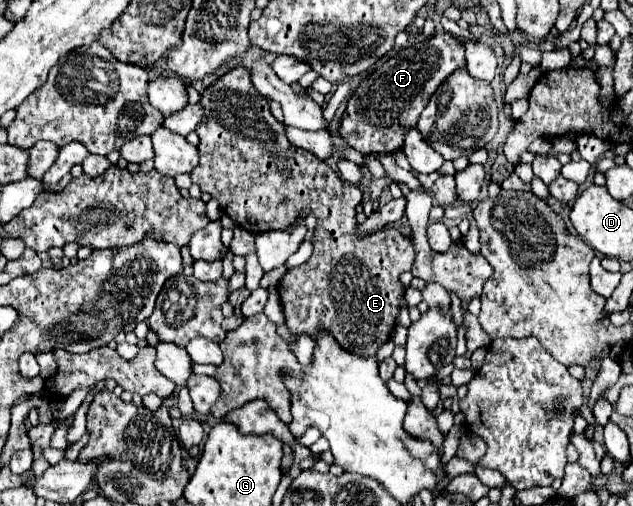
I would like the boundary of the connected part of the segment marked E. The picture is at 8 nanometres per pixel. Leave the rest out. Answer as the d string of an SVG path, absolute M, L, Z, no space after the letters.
M236 66L234 70L230 70L228 74L224 74L220 80L216 80L212 86L208 86L208 88L202 92L200 104L204 106L206 116L204 116L204 120L202 120L202 122L198 124L198 128L196 128L196 132L198 132L198 136L200 136L200 144L198 144L200 164L198 164L198 166L194 168L194 172L192 172L192 182L198 184L202 192L212 194L212 196L220 202L220 208L224 210L224 214L228 214L238 226L242 226L244 230L254 232L254 234L260 234L260 232L270 230L285 229L289 227L294 220L300 216L300 212L304 212L304 210L312 210L312 214L318 218L318 224L316 224L316 228L314 228L314 238L312 238L314 252L312 252L310 260L304 262L304 264L298 266L298 268L288 270L286 276L284 276L284 278L280 280L280 284L278 284L278 292L280 292L280 300L282 300L286 324L288 324L290 332L292 332L292 334L306 334L306 336L310 336L312 340L316 340L318 332L324 330L324 332L330 332L332 336L336 336L336 338L338 338L338 344L340 344L342 348L346 348L348 352L352 352L352 354L356 354L356 356L364 356L364 358L376 356L378 348L388 342L388 338L390 338L390 334L392 334L392 330L394 330L394 326L396 326L396 316L398 316L398 306L400 306L400 296L402 296L402 286L400 286L400 280L398 280L398 278L400 278L402 272L410 270L412 264L414 264L414 248L412 248L410 238L402 236L396 228L382 228L382 230L372 232L370 236L364 236L364 238L358 236L358 232L356 232L356 226L358 226L358 222L356 222L356 206L362 202L362 190L360 190L358 186L354 186L354 184L346 184L324 160L318 160L312 152L306 152L306 150L302 150L302 148L294 148L294 146L290 144L290 140L288 140L288 136L286 136L286 126L284 126L282 122L278 122L278 120L272 116L272 112L270 112L270 108L268 108L268 102L266 102L264 96L258 94L256 88L252 86L250 72L248 72L246 66Z

